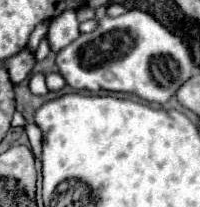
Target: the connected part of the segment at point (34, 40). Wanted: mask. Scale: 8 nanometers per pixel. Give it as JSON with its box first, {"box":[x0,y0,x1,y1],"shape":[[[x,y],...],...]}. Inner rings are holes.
{"box":[27,19,51,51],"shape":[[[47,19],[47,21],[43,21],[43,23],[39,23],[39,25],[35,27],[35,31],[31,33],[31,39],[29,39],[29,43],[27,43],[27,47],[29,47],[31,51],[35,51],[35,49],[37,49],[37,45],[39,45],[39,41],[47,35],[49,25],[51,25],[51,19]]]}

